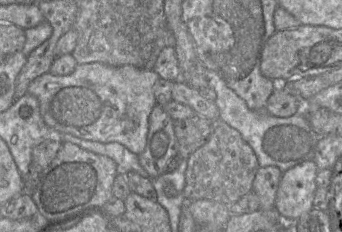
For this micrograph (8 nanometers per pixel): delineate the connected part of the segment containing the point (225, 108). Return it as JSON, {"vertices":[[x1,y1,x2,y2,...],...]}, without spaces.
{"vertices":[[207,70,209,87,216,93,214,100,219,110,219,119,236,129,244,141,253,149,260,167,276,166,282,172,304,162,313,161,317,143,320,136,312,129,304,113,298,113,290,117,282,118,268,114,267,112,255,112,246,102,231,90,225,82,214,72]]}

